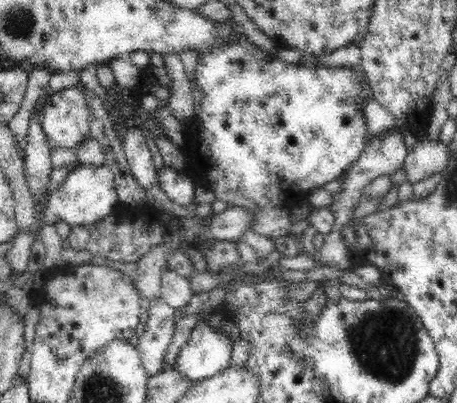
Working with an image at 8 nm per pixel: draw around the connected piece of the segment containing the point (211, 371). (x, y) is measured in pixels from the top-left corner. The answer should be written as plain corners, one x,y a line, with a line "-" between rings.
205,320
198,328
189,332
189,336
188,342
181,348
175,366
192,384
211,378
231,365
234,341
225,331
215,329

